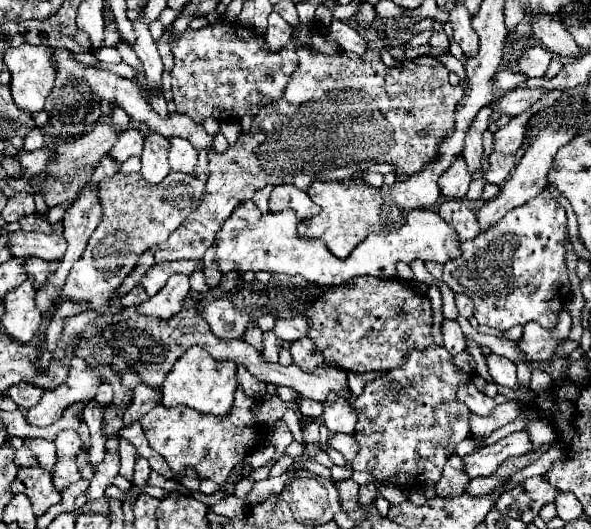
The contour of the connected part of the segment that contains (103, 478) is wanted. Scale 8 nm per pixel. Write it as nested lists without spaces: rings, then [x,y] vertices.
[[[107,453],[105,459],[103,459],[103,463],[97,465],[97,469],[95,469],[91,485],[87,489],[87,499],[95,501],[95,499],[103,497],[105,489],[113,483],[113,479],[117,477],[117,473],[119,473],[119,457]]]

